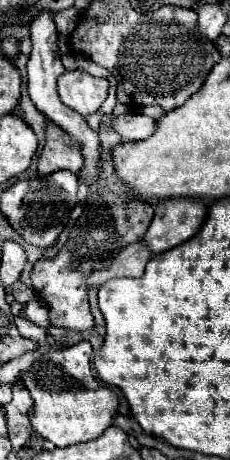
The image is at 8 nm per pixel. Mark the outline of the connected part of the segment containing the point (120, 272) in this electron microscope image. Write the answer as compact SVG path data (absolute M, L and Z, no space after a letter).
M136 242L126 246L112 262L110 268L94 272L92 276L88 276L88 288L100 288L104 282L114 280L114 278L140 278L144 274L146 262L152 258L152 252L148 252L148 248L144 246L144 242Z

